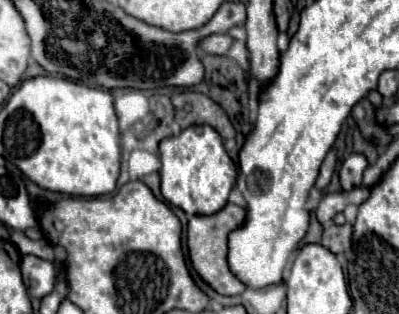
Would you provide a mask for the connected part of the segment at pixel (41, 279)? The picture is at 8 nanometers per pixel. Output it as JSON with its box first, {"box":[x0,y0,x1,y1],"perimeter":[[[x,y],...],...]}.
{"box":[22,255,56,297],"perimeter":[[[24,255],[22,259],[22,277],[28,293],[32,297],[46,297],[56,285],[56,271],[50,261],[44,261],[36,255]]]}

